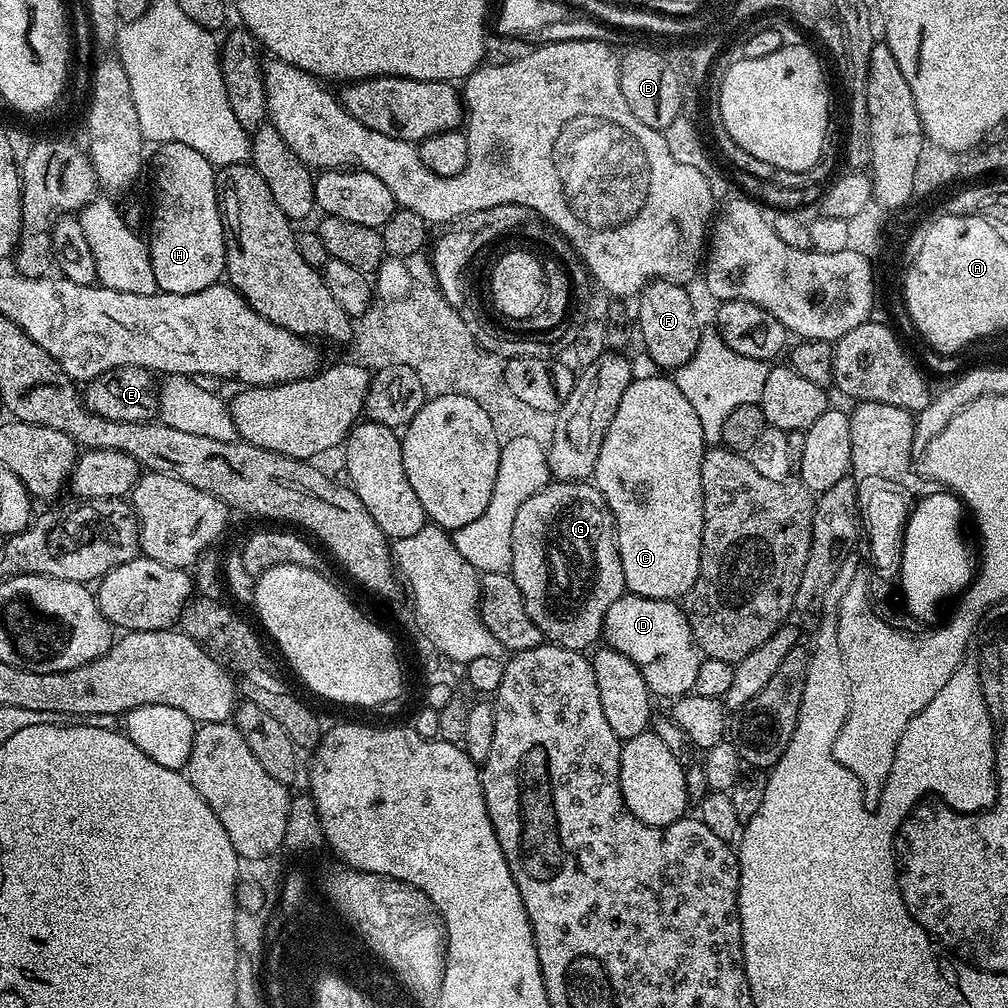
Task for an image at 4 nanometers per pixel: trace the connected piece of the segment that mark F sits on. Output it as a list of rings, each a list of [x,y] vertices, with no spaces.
[[[651,280],[638,296],[638,318],[640,319],[639,339],[643,351],[655,362],[657,369],[675,370],[681,368],[698,350],[702,327],[696,321],[696,308],[688,297],[684,284],[672,280]]]

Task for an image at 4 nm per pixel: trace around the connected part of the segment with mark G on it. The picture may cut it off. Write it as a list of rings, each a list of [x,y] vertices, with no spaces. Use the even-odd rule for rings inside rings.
[[[582,480],[550,482],[538,490],[534,498],[526,498],[526,502],[522,502],[514,518],[510,575],[518,590],[522,590],[526,614],[530,614],[534,626],[538,626],[545,641],[566,650],[584,652],[601,639],[606,610],[610,610],[610,606],[614,606],[614,602],[625,595],[626,589],[616,545],[616,523],[610,506],[602,498],[595,483]]]

